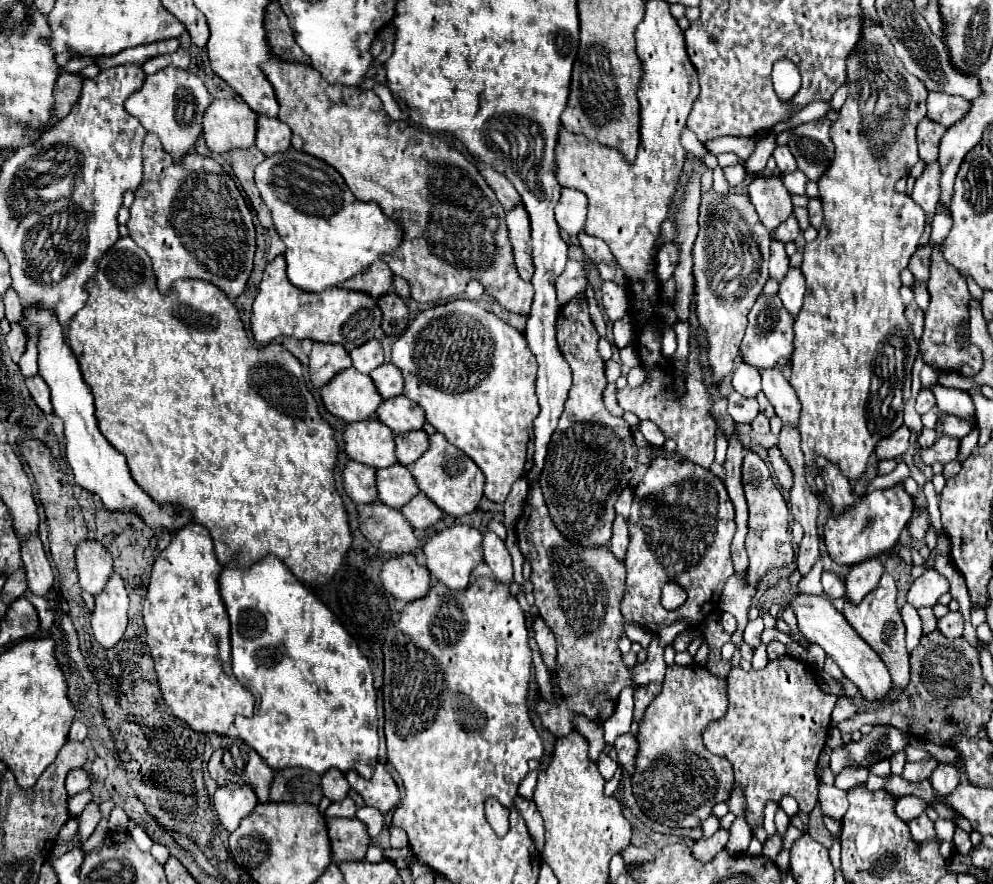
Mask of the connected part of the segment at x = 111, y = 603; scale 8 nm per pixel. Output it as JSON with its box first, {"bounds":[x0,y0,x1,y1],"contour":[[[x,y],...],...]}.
{"bounds":[91,573,129,649],"contour":[[[113,573],[105,591],[95,597],[95,609],[91,613],[93,635],[101,647],[111,649],[121,641],[123,633],[127,631],[127,611],[129,597],[125,583],[117,573]]]}

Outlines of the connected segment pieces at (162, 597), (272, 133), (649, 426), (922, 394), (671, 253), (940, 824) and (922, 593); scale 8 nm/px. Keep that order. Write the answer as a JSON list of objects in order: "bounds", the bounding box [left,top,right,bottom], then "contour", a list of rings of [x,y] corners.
[{"bounds":[143,525,255,735],"contour":[[[203,525],[183,527],[169,543],[169,547],[159,555],[153,565],[151,581],[147,589],[147,599],[143,605],[143,621],[147,627],[147,643],[155,659],[157,679],[163,691],[165,703],[171,711],[189,723],[193,731],[199,733],[219,733],[227,735],[235,715],[251,717],[255,709],[253,695],[237,681],[231,669],[231,645],[229,645],[229,619],[223,599],[219,597],[219,575],[221,565],[215,557],[215,547],[211,533]]]},{"bounds":[257,117,291,157],"contour":[[[259,117],[257,119],[257,149],[271,157],[277,153],[283,153],[291,147],[291,129],[281,123],[279,119],[271,117]]]},{"bounds":[639,421,665,447],"contour":[[[641,421],[641,423],[639,423],[639,431],[643,433],[643,437],[645,437],[651,445],[663,447],[665,435],[659,431],[659,427],[655,427],[655,423],[651,423],[651,421]]]},{"bounds":[915,389,935,415],"contour":[[[921,389],[915,401],[917,401],[915,409],[917,409],[919,415],[923,415],[923,413],[927,413],[927,411],[931,411],[935,407],[935,397],[933,397],[931,389]]]},{"bounds":[657,243,681,283],"contour":[[[665,243],[659,249],[659,253],[657,253],[657,263],[659,263],[657,275],[659,275],[661,283],[665,283],[673,275],[675,267],[679,265],[679,253],[681,253],[681,249],[677,243]]]},{"bounds":[935,819,955,845],"contour":[[[937,819],[935,821],[935,831],[937,831],[937,839],[939,841],[947,841],[953,845],[953,835],[955,835],[955,821],[949,821],[949,819]]]},{"bounds":[907,569,949,609],"contour":[[[929,569],[911,583],[911,589],[907,593],[907,601],[915,609],[933,607],[937,603],[937,599],[947,591],[949,591],[947,579],[941,573],[937,573],[935,569]]]}]

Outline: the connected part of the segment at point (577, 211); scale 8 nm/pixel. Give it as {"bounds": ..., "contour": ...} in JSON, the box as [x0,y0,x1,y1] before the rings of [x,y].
{"bounds":[555,189,587,235],"contour":[[[563,189],[561,199],[555,207],[555,219],[557,225],[569,235],[581,233],[587,219],[587,197],[575,189]]]}

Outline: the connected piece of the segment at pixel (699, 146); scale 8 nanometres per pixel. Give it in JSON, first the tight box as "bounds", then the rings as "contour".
{"bounds":[681,131,709,159],"contour":[[[683,131],[683,139],[681,139],[681,143],[683,143],[683,147],[687,149],[687,153],[695,155],[697,159],[703,159],[705,155],[709,155],[707,147],[705,147],[705,145],[703,145],[691,131]]]}

